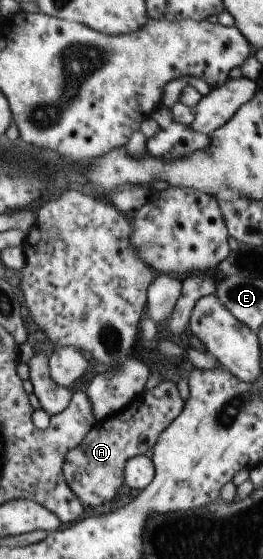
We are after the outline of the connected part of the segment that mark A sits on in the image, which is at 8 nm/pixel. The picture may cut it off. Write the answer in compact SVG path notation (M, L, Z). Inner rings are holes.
M164 380L153 389L138 393L125 409L96 421L80 445L66 451L62 463L63 477L80 503L90 509L110 503L123 483L124 463L131 457L148 454L158 435L180 413L182 406L176 384Z

